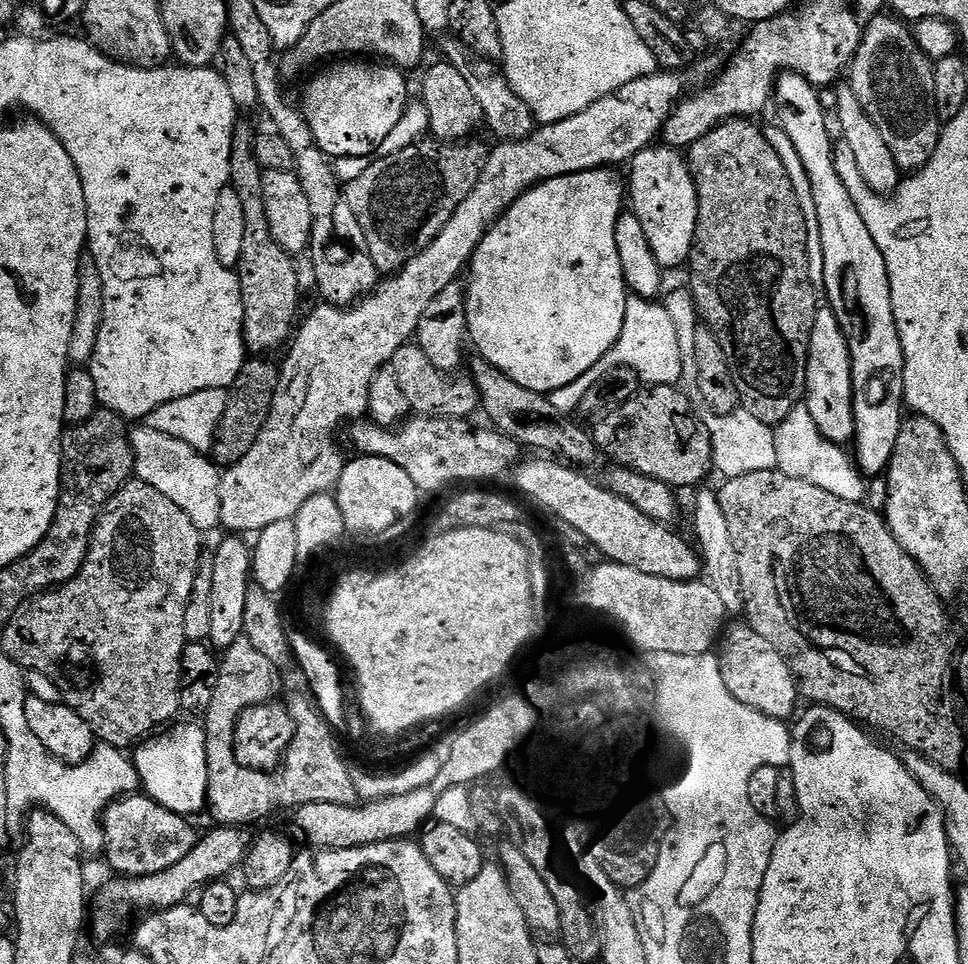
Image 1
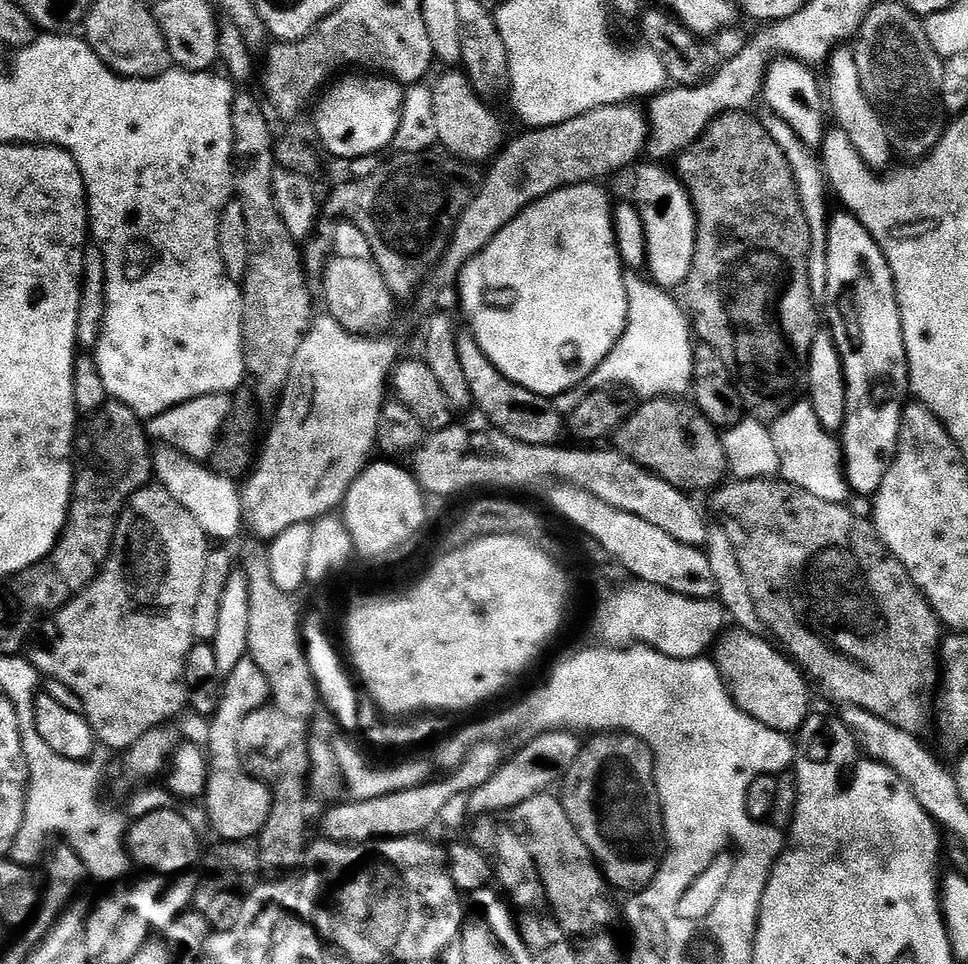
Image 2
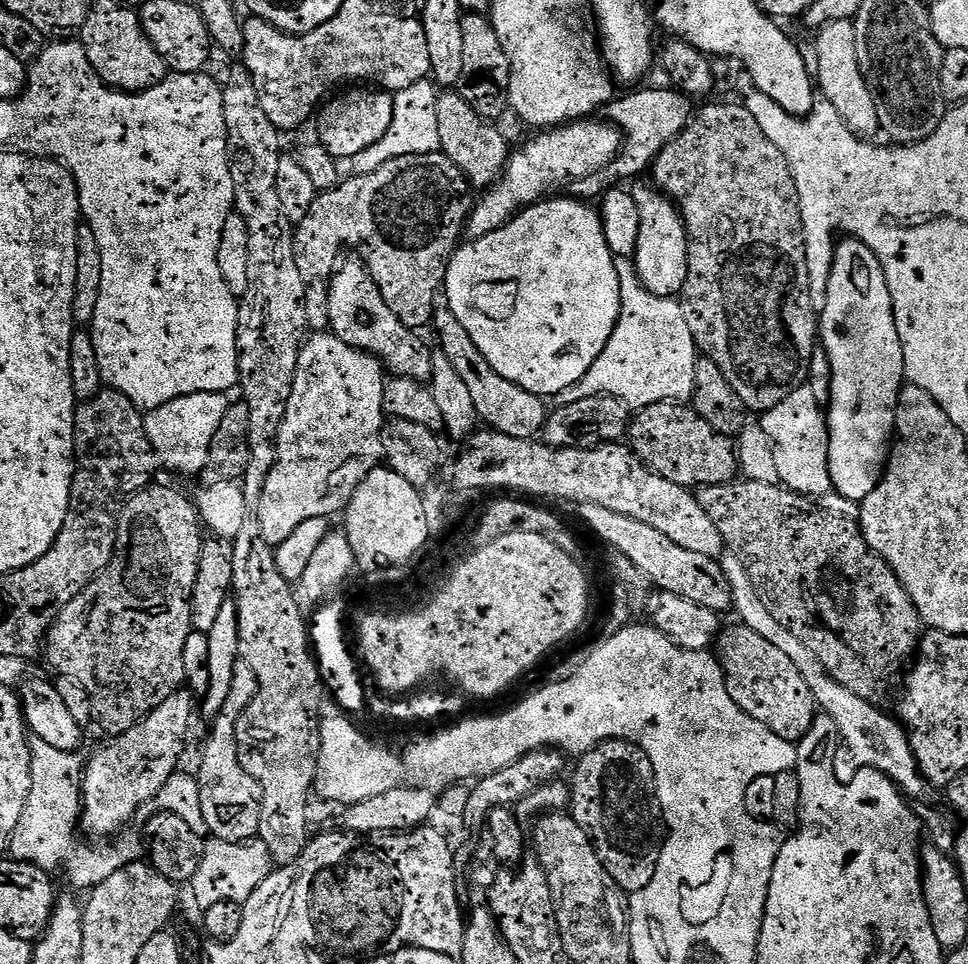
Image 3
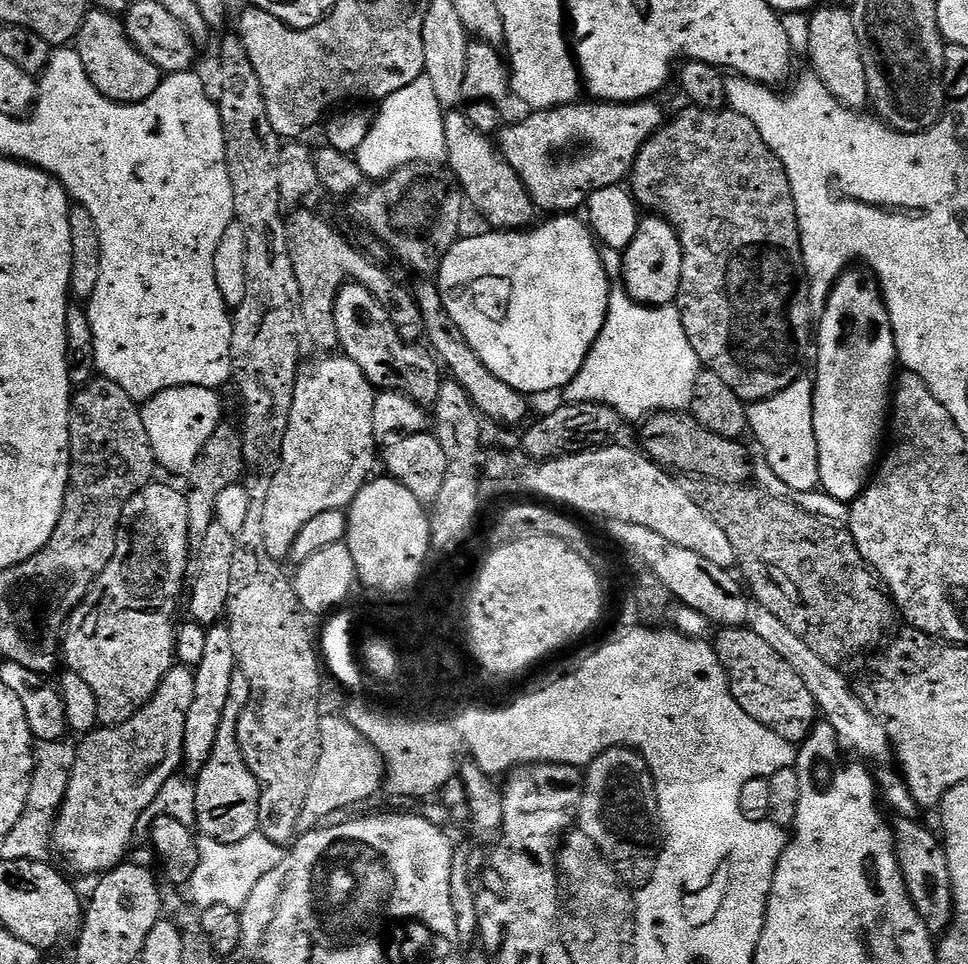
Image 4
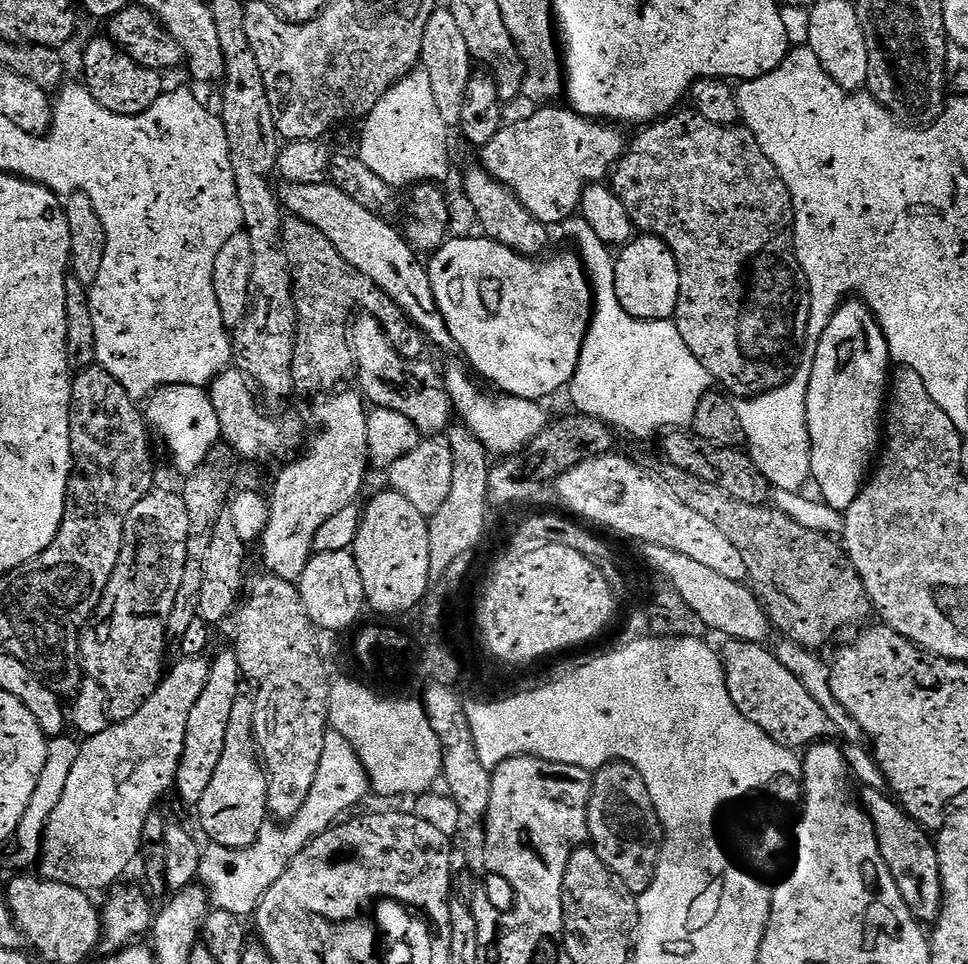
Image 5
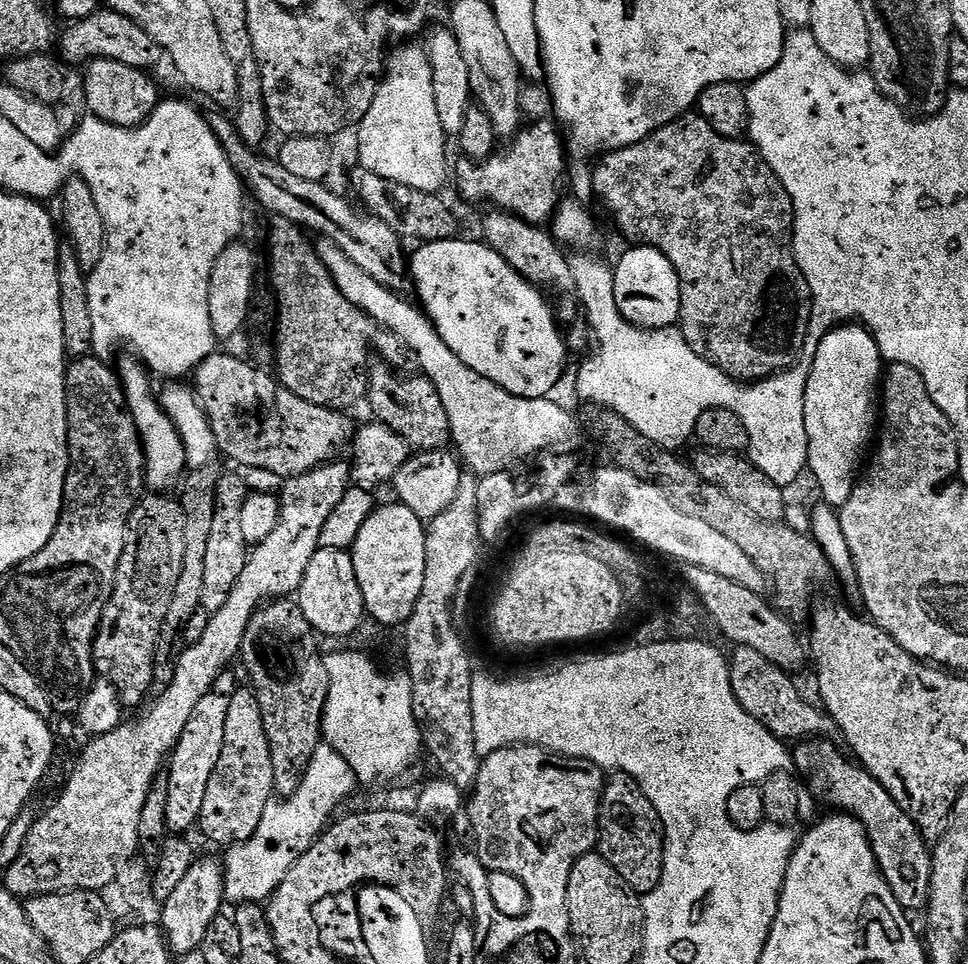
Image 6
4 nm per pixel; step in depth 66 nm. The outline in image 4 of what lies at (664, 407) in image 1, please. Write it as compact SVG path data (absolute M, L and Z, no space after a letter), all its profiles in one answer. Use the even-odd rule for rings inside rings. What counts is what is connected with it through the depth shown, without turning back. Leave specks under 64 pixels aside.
M687 411L658 412L647 417L642 427L640 440L644 443L644 455L665 470L688 472L684 474L723 484L748 484L753 479L753 461L750 452L743 448L743 443L740 440L727 440L706 430L706 426L699 424Z

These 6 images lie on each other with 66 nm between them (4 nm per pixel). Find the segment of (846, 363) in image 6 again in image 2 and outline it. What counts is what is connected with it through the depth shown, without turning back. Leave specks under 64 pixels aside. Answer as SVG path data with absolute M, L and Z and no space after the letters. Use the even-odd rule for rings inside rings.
M840 210L837 216L835 213L828 221L822 316L823 319L824 316L828 319L826 328L832 333L832 341L844 367L846 414L844 427L838 433L840 444L844 447L844 476L848 479L849 486L857 492L857 497L868 498L882 486L882 478L886 478L886 470L892 465L896 453L900 419L910 392L908 359L902 338L900 307L890 266L878 242L874 242L866 226L862 226L858 218L847 210Z

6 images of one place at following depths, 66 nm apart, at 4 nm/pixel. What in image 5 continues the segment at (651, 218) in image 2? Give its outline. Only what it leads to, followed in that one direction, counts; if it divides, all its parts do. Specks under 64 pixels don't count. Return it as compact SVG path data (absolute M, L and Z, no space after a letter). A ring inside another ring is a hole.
M640 234L619 249L616 256L616 293L622 310L639 320L672 320L676 316L680 271L664 240Z

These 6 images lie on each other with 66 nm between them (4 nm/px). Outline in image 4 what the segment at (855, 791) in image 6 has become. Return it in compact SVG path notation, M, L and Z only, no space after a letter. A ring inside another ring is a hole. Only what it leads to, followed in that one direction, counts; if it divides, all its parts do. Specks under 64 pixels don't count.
M897 819L894 824L896 857L904 875L906 888L922 922L928 931L943 934L952 920L952 891L950 890L950 870L946 867L946 854L941 837L926 828L920 820Z

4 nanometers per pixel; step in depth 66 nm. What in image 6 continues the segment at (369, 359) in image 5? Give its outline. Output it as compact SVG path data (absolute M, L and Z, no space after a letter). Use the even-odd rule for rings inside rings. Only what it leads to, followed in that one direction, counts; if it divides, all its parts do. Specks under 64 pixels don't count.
M376 362L367 369L366 404L372 407L377 421L394 430L416 452L439 452L452 439L450 418L442 407L442 398L423 374L405 375L393 371L383 362Z

